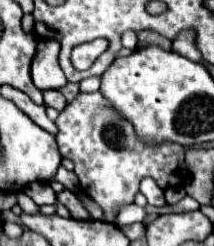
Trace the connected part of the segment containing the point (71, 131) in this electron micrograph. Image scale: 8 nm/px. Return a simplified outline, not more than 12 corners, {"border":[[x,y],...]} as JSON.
{"border":[[99,91],[55,123],[61,157],[107,223],[143,177],[185,183],[183,147],[141,145]]}

